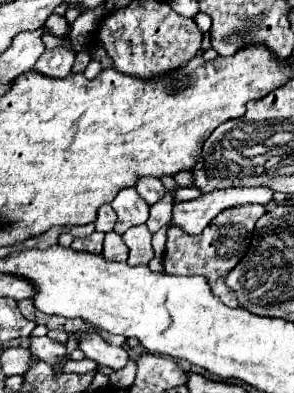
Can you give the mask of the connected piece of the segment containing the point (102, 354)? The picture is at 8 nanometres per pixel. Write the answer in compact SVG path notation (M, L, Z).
M86 334L80 338L80 350L86 358L112 370L122 370L128 362L128 352L122 346L110 346L98 334Z

